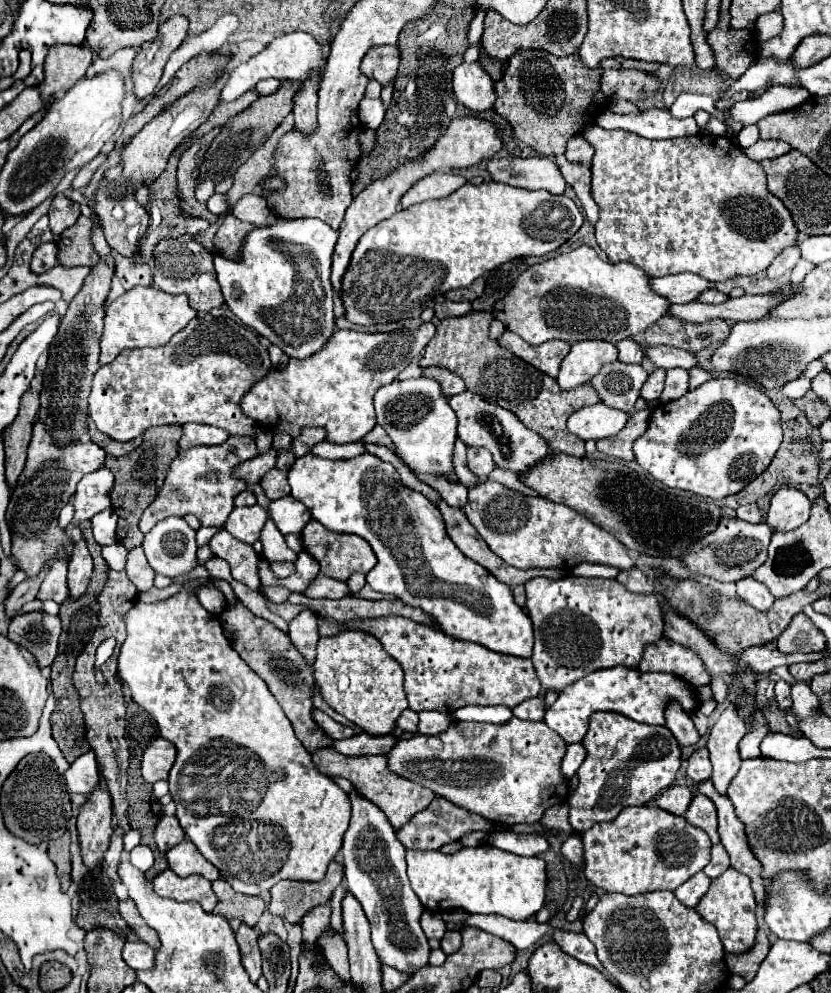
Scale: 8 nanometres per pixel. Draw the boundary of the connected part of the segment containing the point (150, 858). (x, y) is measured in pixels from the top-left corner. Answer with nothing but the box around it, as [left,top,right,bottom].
[130,845,154,871]

